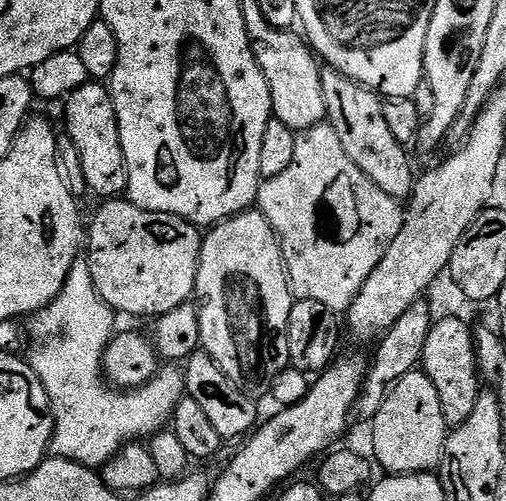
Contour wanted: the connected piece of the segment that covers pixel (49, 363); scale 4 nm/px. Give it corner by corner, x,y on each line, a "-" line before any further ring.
77,261
59,297
31,316
27,320
28,327
26,323
27,334
29,331
34,341
30,362
50,397
52,416
56,419
51,454
93,469
103,469
128,443
147,440
156,432
165,430
178,401
186,395
184,376
176,369
161,370
145,387
135,389
117,389
106,382
104,350
108,348
114,334
112,318
114,312
97,293
87,262

